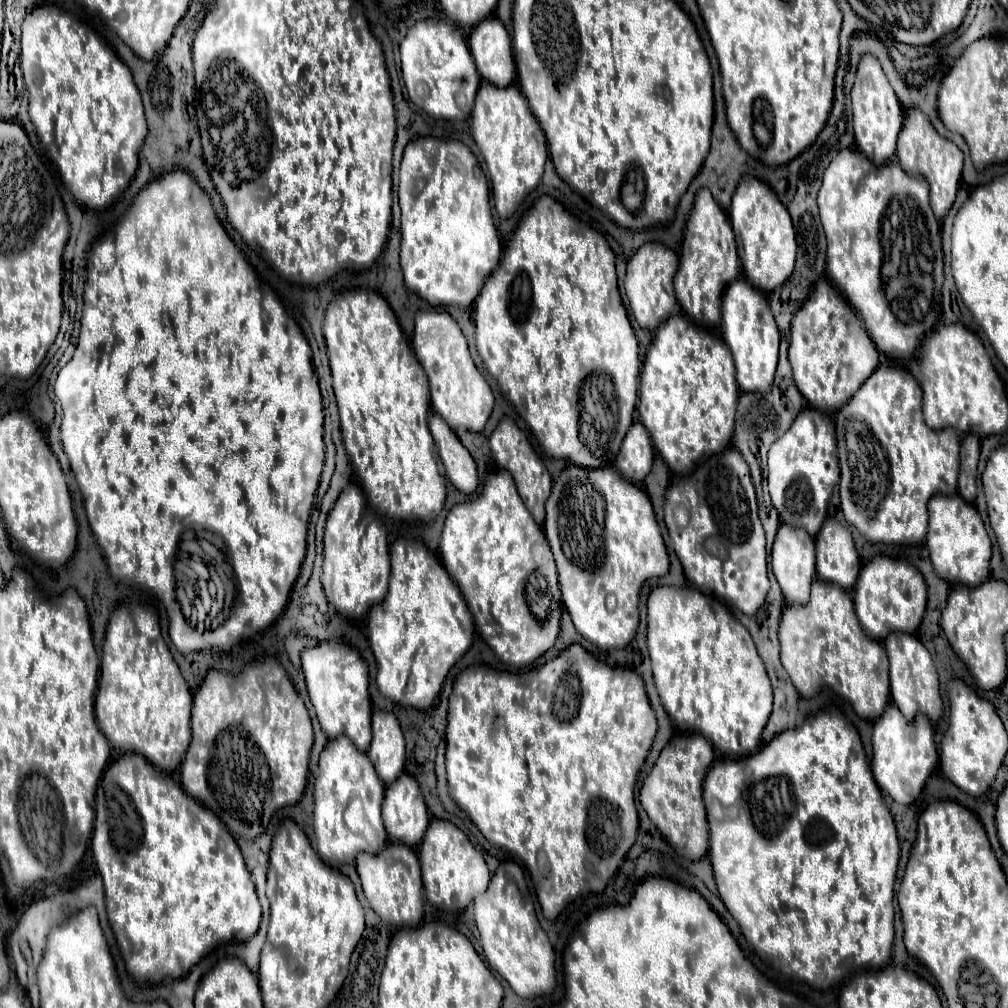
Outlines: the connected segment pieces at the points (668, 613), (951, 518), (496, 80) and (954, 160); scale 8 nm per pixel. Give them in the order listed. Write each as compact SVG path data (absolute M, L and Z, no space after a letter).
M693 586L653 588L647 598L647 648L659 698L677 728L705 734L719 752L729 756L757 752L761 732L771 714L773 690L751 634L721 600L705 596Z
M937 494L929 500L929 530L927 530L927 548L935 572L949 580L967 586L977 586L989 578L989 560L991 560L991 540L985 530L985 524L977 508L965 502L959 494Z
M495 16L477 24L469 34L469 48L473 52L481 76L497 86L509 86L515 78L513 44L507 28Z
M913 106L905 112L903 130L897 140L897 160L899 160L901 168L905 168L905 172L923 174L929 180L931 208L933 208L935 216L941 220L945 216L945 212L949 210L949 206L953 204L959 182L961 182L963 152L957 148L955 142L939 136L937 130L933 128L933 124L929 122L929 118L917 106Z

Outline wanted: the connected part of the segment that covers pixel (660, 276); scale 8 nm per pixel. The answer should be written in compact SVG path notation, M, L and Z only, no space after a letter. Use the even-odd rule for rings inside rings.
M645 242L631 256L625 276L625 294L629 298L631 312L641 328L655 330L663 320L667 320L677 310L677 298L673 290L673 276L677 264L679 264L677 254L659 242Z

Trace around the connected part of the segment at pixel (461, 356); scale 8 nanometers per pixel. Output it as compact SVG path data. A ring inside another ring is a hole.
M423 312L415 316L415 332L413 332L413 350L417 360L427 372L431 386L431 406L433 410L455 430L459 426L481 432L493 412L493 392L481 372L477 370L467 340L459 328L459 324L451 318L451 314L443 312L439 318L425 318Z

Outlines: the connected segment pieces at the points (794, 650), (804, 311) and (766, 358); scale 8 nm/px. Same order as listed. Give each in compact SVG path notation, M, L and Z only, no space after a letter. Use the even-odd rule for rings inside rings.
M813 580L811 598L807 604L787 604L779 622L779 642L781 642L781 664L787 670L793 686L803 698L811 698L821 686L829 686L839 696L849 700L853 710L867 720L877 720L889 702L889 658L881 640L873 640L861 628L853 600L837 584L823 580Z
M825 276L813 286L801 308L793 312L789 362L799 392L811 408L825 414L837 412L879 364L879 350L859 314Z
M737 278L729 284L723 296L723 338L733 352L737 368L737 384L743 392L767 392L773 384L775 368L779 362L779 328L769 308L767 296L753 288L745 278Z

